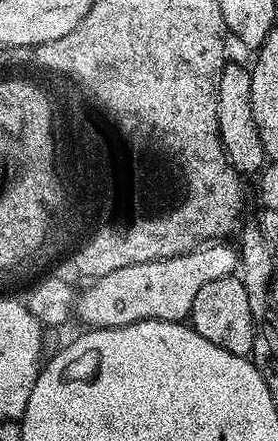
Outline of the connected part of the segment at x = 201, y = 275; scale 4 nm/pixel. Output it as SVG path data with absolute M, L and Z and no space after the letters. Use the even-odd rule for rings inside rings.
M206 243L172 259L152 263L132 263L108 275L95 277L86 290L76 297L76 317L90 329L119 329L137 321L185 322L192 311L192 303L202 288L212 279L235 276L239 250L230 243Z

